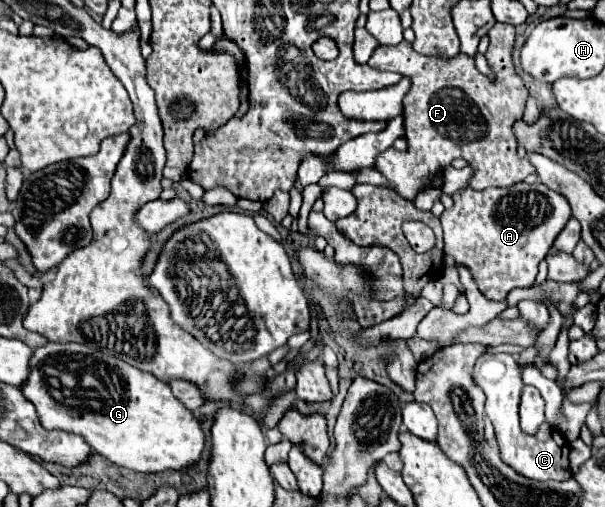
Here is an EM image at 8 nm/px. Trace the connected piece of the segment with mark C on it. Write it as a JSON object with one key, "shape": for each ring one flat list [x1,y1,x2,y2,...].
{"shape":[[486,353,478,359,474,367,474,379,486,393,486,415,490,417,494,431,496,431,496,441,500,447,500,459,510,465,516,473,522,477,528,477,532,481,566,481,570,479,572,471,568,465,568,451,570,445,564,439,564,435,554,429,552,425,542,425,540,433,534,437,522,433,520,429,520,419,518,419,518,403,520,403,520,393,522,393,522,379,520,379,520,369,514,361,512,355,508,353]]}

